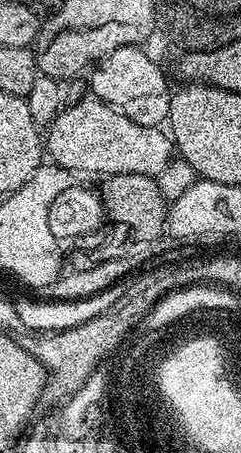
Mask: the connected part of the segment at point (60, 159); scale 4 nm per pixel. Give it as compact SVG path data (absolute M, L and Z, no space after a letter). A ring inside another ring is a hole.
M90 100L79 101L76 105L74 103L68 104L46 130L45 145L49 150L50 160L61 166L62 169L70 169L76 175L120 173L121 175L149 175L158 178L159 173L165 171L165 167L173 159L173 142L170 136L162 128L133 123L133 119L129 119L111 105L106 105L104 101Z

